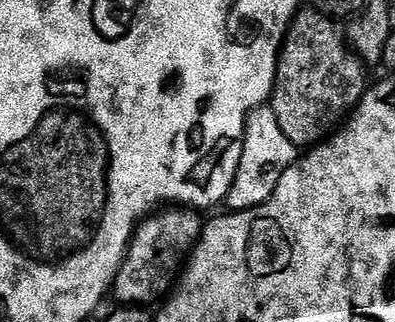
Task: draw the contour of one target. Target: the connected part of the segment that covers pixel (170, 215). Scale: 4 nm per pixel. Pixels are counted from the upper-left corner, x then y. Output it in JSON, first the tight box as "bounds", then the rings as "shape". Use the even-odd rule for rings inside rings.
{"bounds":[114,206,202,306],"shape":[[[172,206],[140,221],[136,234],[128,246],[124,265],[116,276],[114,296],[116,292],[121,305],[148,306],[151,300],[169,295],[178,273],[185,267],[192,249],[196,247],[196,241],[200,238],[202,227],[200,216],[199,211],[189,210],[183,206]]]}

